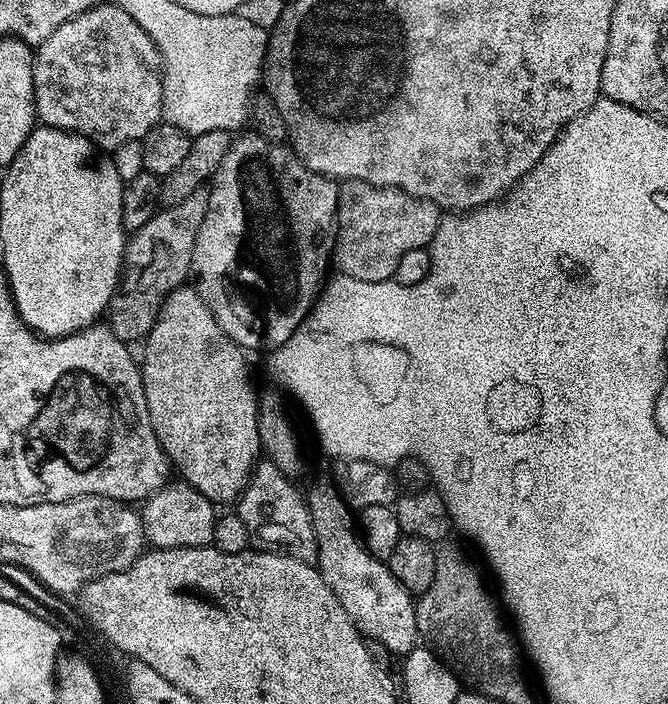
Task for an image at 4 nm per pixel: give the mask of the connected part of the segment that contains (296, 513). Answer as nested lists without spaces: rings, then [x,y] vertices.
[[[264,463],[259,465],[248,491],[239,501],[238,514],[246,522],[249,533],[264,543],[261,545],[289,556],[297,556],[299,560],[315,561],[318,525],[312,518],[309,501],[275,464]]]

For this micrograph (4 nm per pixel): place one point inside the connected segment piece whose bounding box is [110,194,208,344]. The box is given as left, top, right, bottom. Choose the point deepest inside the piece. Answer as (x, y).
(157, 258)

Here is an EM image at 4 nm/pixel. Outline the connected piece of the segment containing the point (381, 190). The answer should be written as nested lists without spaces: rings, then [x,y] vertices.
[[[352,182],[347,188],[340,198],[338,227],[334,232],[336,264],[343,275],[362,282],[391,280],[395,277],[398,264],[406,254],[419,248],[428,248],[436,239],[436,232],[442,226],[442,219],[440,220],[442,212],[437,205],[431,204],[428,200],[419,200],[418,197],[391,186]]]

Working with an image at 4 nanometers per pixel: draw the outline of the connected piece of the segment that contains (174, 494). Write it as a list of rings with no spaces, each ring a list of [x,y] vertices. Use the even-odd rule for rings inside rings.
[[[187,482],[169,483],[143,501],[142,523],[147,543],[158,548],[203,548],[212,544],[218,519],[217,509]],[[169,487],[169,488],[168,488]],[[216,511],[216,512],[215,512]]]

